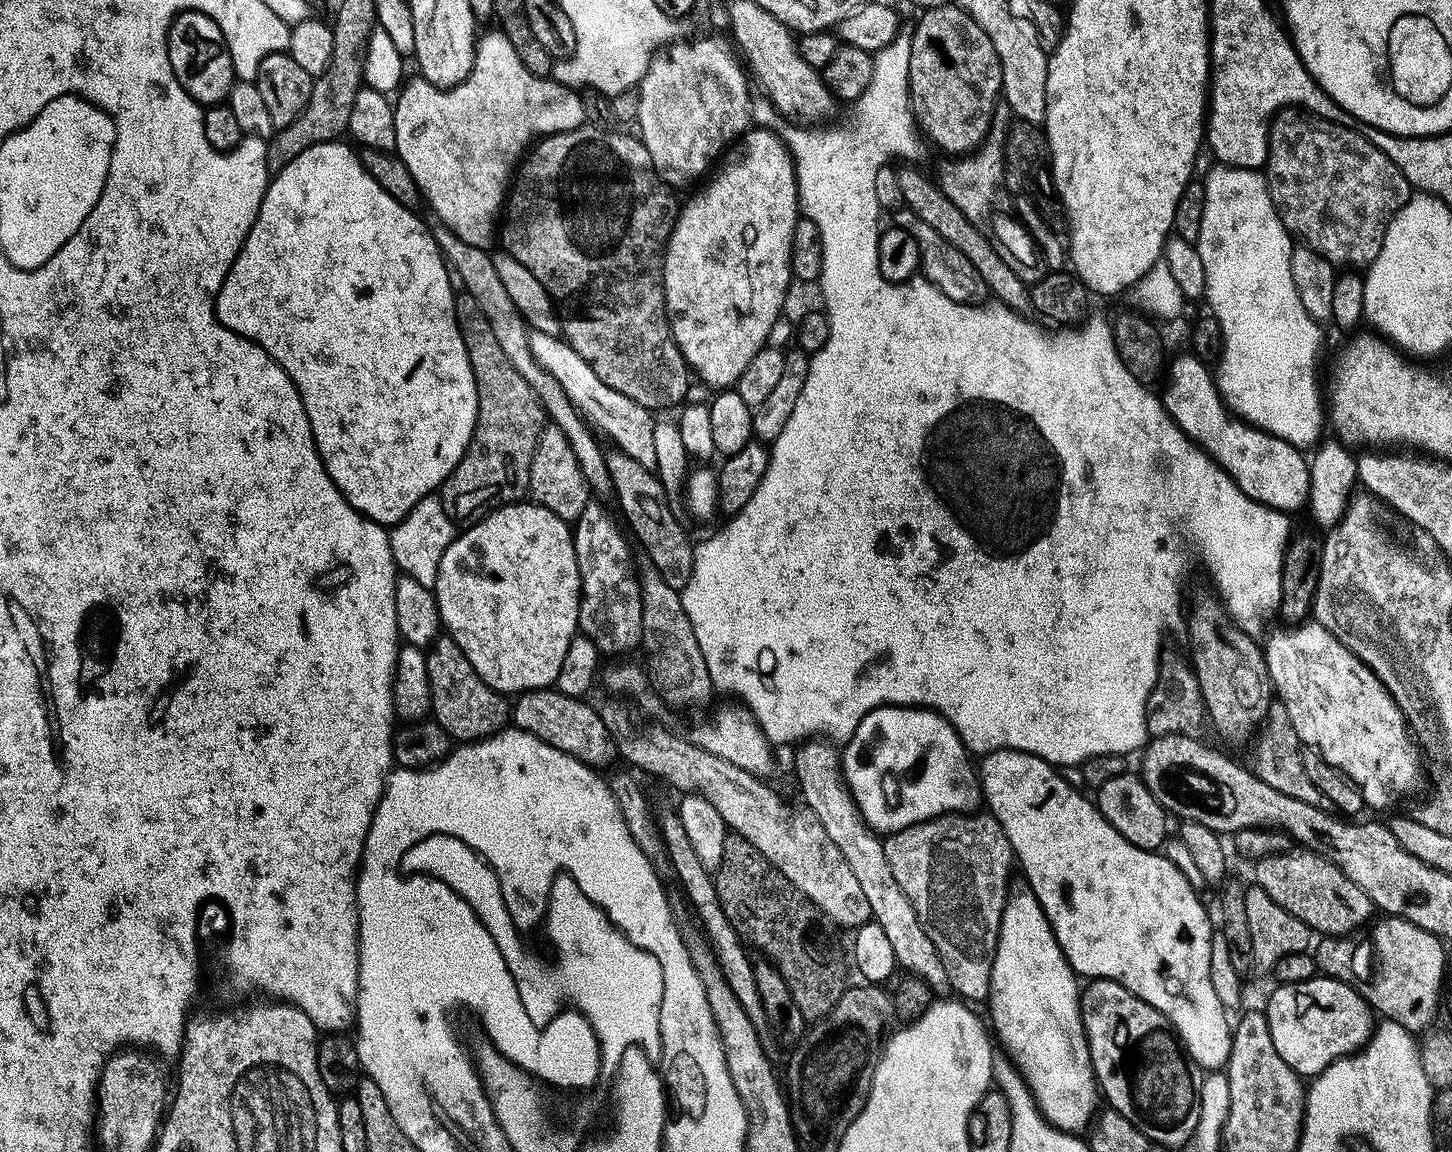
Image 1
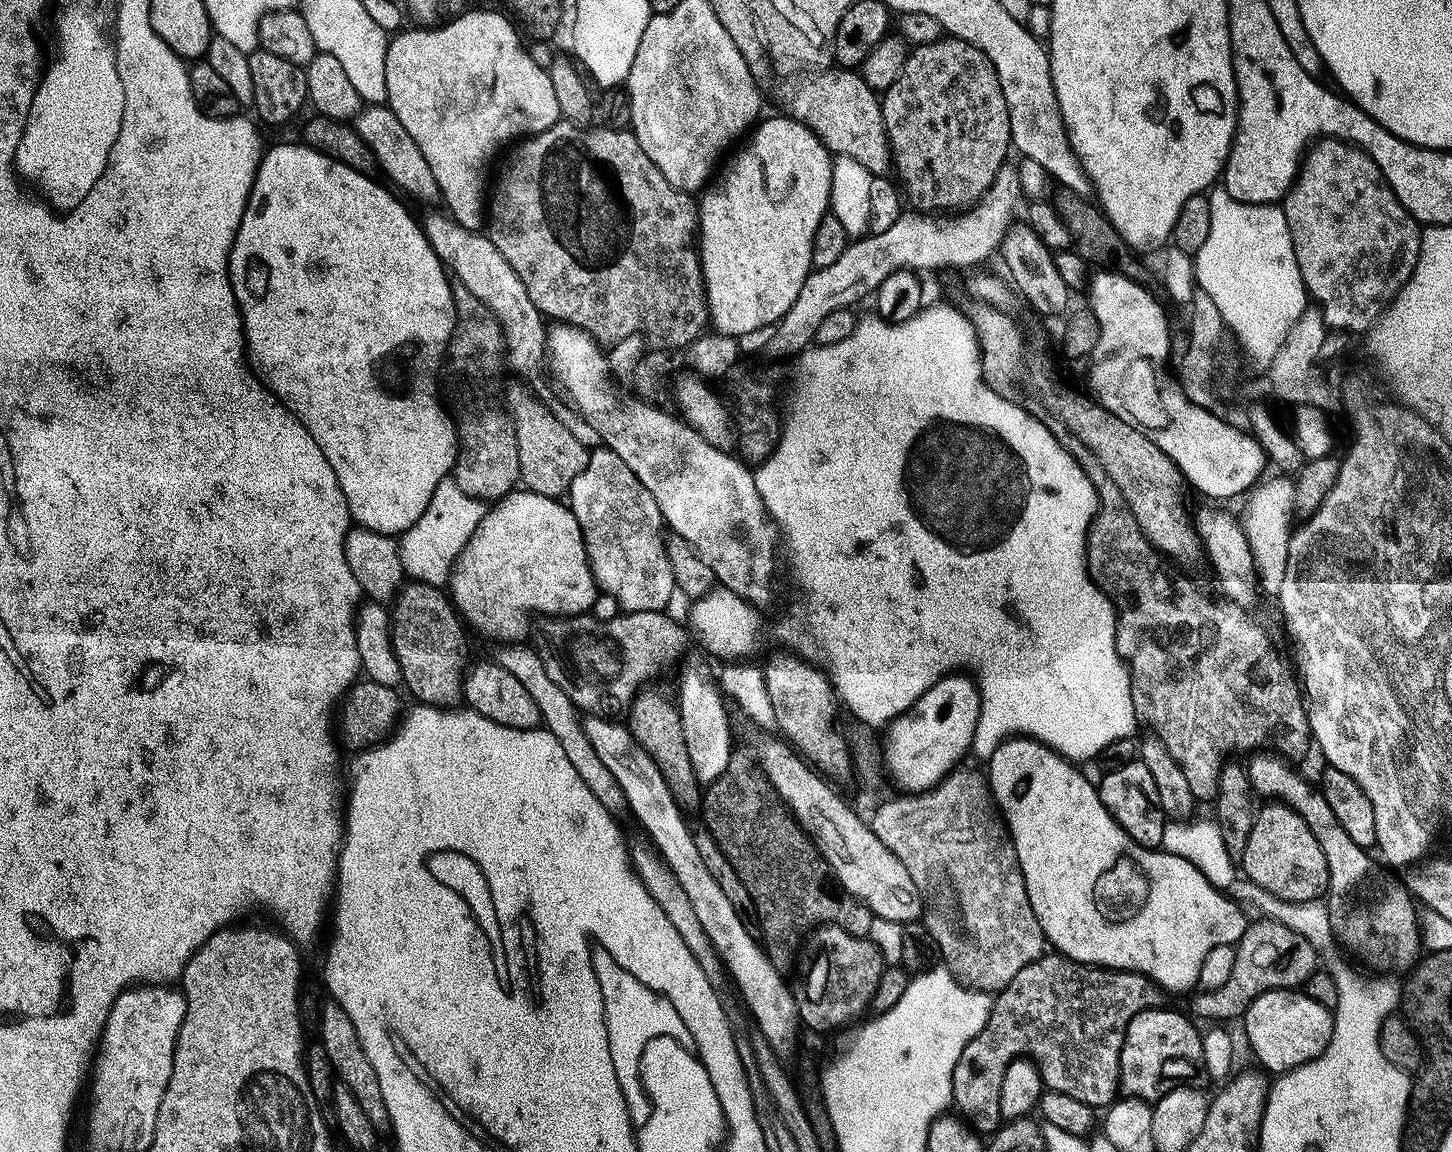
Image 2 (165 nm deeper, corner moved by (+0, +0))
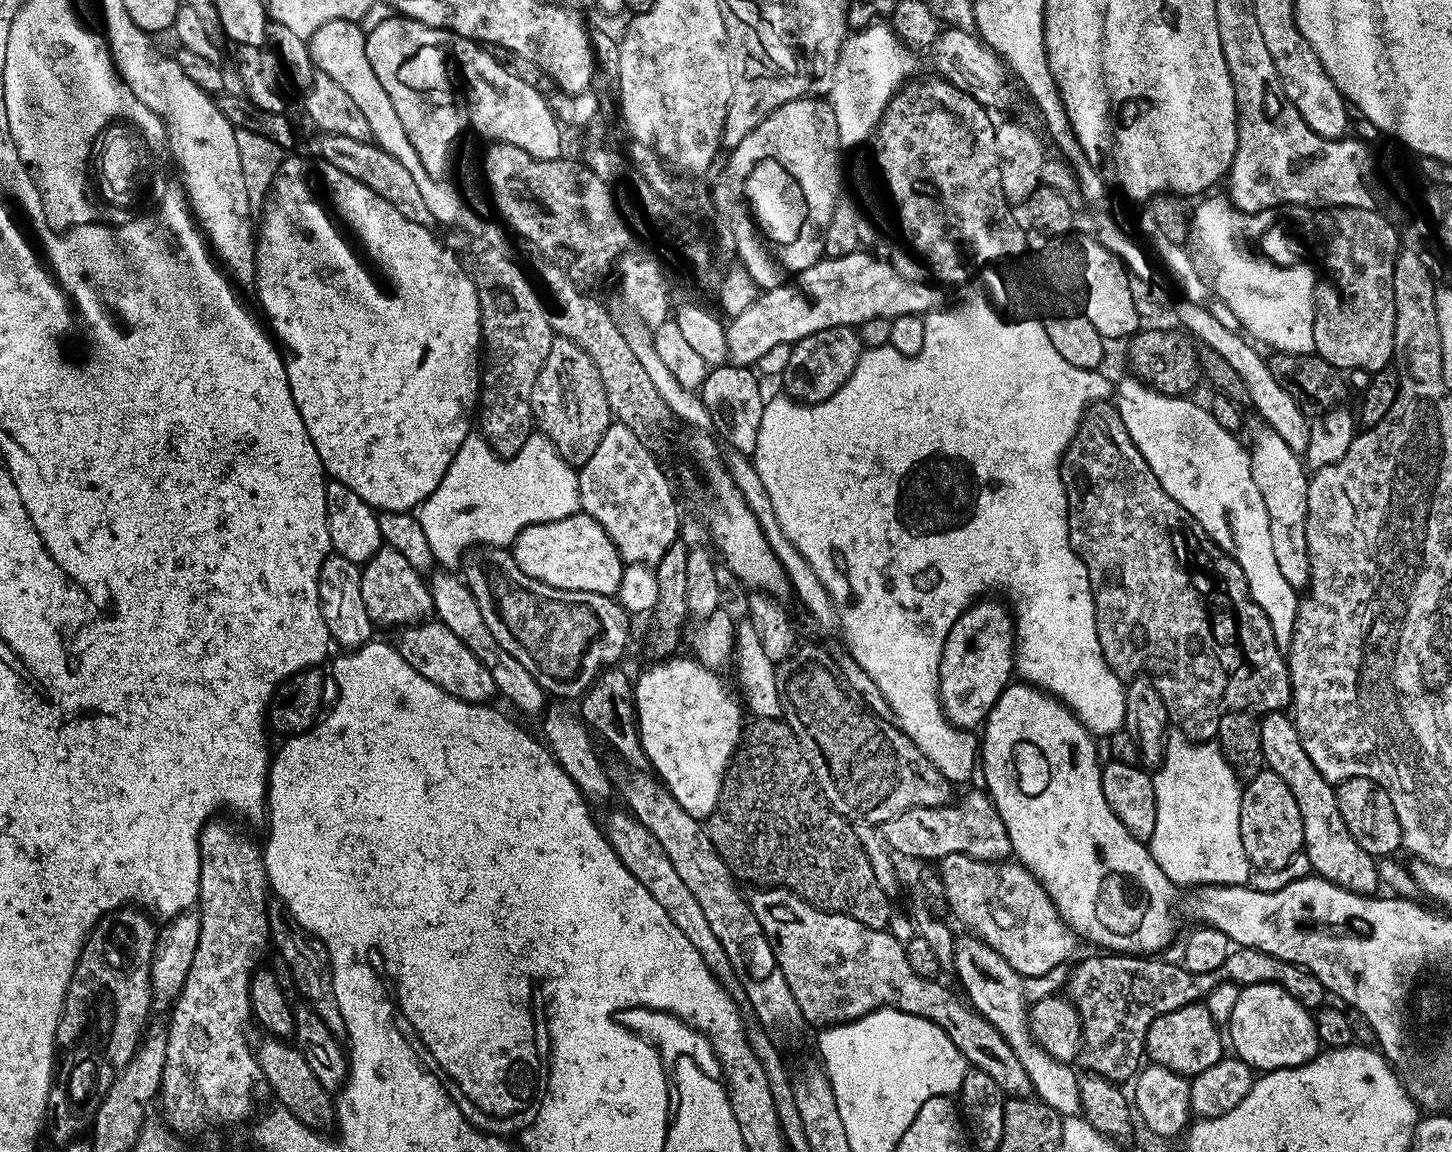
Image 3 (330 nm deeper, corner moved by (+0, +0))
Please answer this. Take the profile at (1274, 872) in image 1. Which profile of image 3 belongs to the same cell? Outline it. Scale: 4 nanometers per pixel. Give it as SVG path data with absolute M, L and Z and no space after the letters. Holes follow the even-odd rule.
M1263 770L1243 787L1239 806L1239 837L1253 869L1282 870L1296 854L1298 856L1303 851L1302 816L1290 788L1282 782L1282 778L1278 778L1278 774Z

